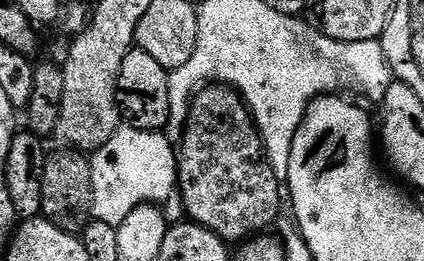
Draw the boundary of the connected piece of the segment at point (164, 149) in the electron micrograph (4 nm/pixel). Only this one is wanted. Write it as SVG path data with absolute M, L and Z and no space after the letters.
M122 126L97 152L91 153L94 178L92 219L119 228L143 204L164 206L178 188L178 152L163 131Z

